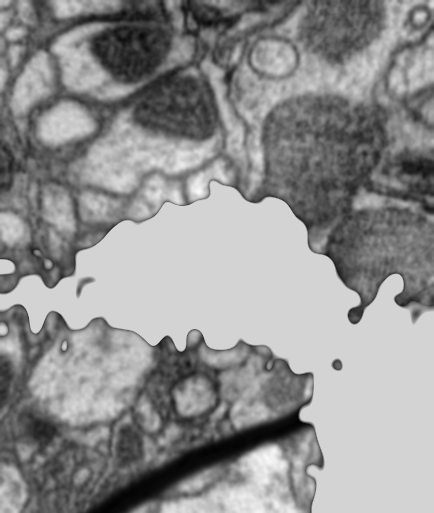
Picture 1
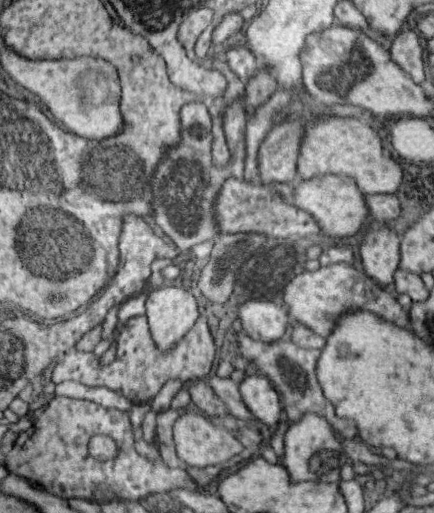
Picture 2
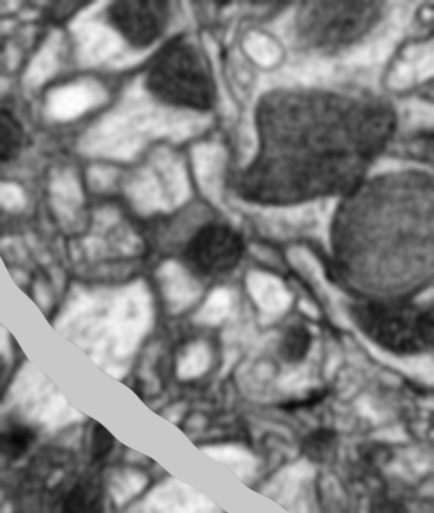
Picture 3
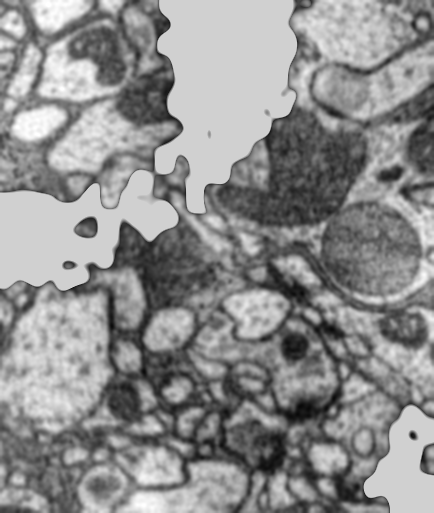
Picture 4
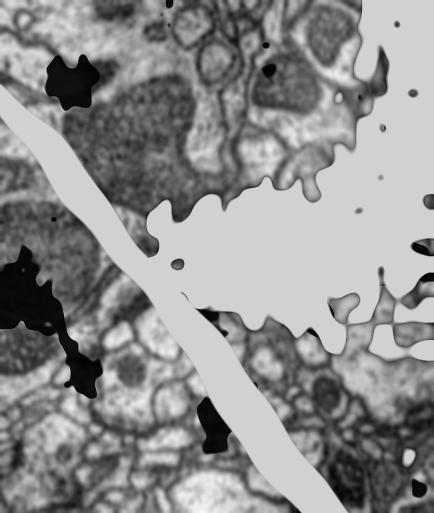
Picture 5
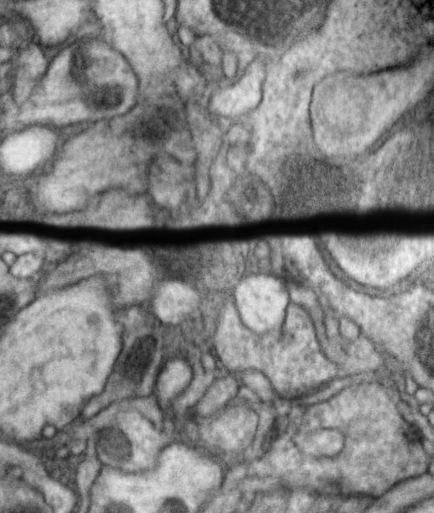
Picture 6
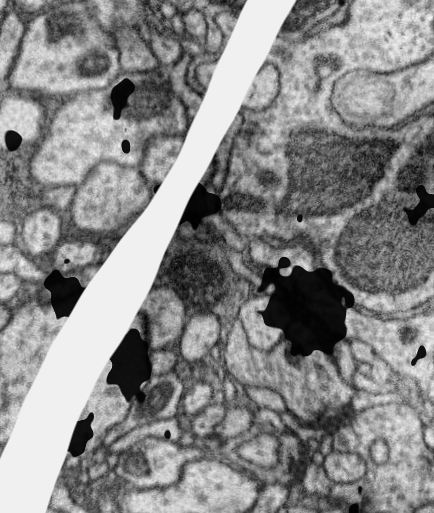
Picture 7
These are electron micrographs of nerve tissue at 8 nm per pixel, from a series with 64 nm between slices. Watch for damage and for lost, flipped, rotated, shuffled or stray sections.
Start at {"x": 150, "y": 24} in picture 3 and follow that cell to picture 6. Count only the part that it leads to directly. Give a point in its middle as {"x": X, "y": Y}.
{"x": 62, "y": 100}

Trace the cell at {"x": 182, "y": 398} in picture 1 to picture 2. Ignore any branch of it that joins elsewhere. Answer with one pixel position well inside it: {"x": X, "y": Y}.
{"x": 258, "y": 396}

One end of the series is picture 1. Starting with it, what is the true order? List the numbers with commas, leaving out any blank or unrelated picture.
1, 3, 5, 4, 7, 6, 2

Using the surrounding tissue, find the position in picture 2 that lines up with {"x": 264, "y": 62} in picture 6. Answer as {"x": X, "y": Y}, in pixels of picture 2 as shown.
{"x": 166, "y": 44}

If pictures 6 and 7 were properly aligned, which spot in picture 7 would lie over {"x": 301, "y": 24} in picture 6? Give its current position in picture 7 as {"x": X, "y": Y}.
{"x": 323, "y": 21}

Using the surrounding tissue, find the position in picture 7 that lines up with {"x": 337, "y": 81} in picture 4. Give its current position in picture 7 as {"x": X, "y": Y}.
{"x": 360, "y": 90}

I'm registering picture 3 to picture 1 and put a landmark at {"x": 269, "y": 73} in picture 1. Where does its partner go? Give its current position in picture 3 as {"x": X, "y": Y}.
{"x": 258, "y": 61}

